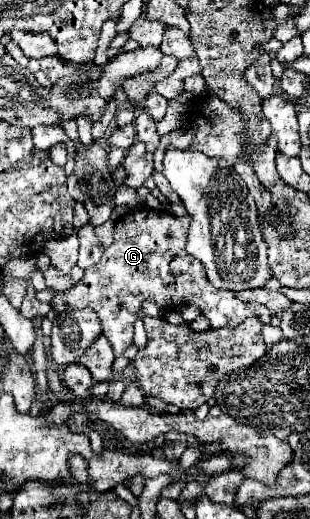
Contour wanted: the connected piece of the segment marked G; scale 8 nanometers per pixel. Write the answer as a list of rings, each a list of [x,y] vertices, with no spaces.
[[[135,208],[121,216],[115,224],[115,240],[99,264],[85,270],[85,278],[67,292],[57,292],[53,308],[57,312],[91,308],[101,320],[102,334],[113,346],[115,356],[121,356],[125,348],[133,344],[133,326],[137,312],[145,300],[153,300],[163,310],[181,310],[187,304],[195,304],[211,322],[211,328],[237,328],[245,318],[261,318],[263,324],[271,322],[269,308],[257,302],[241,302],[235,292],[217,290],[205,278],[201,262],[187,254],[187,230],[189,216],[175,218],[165,210]]]

